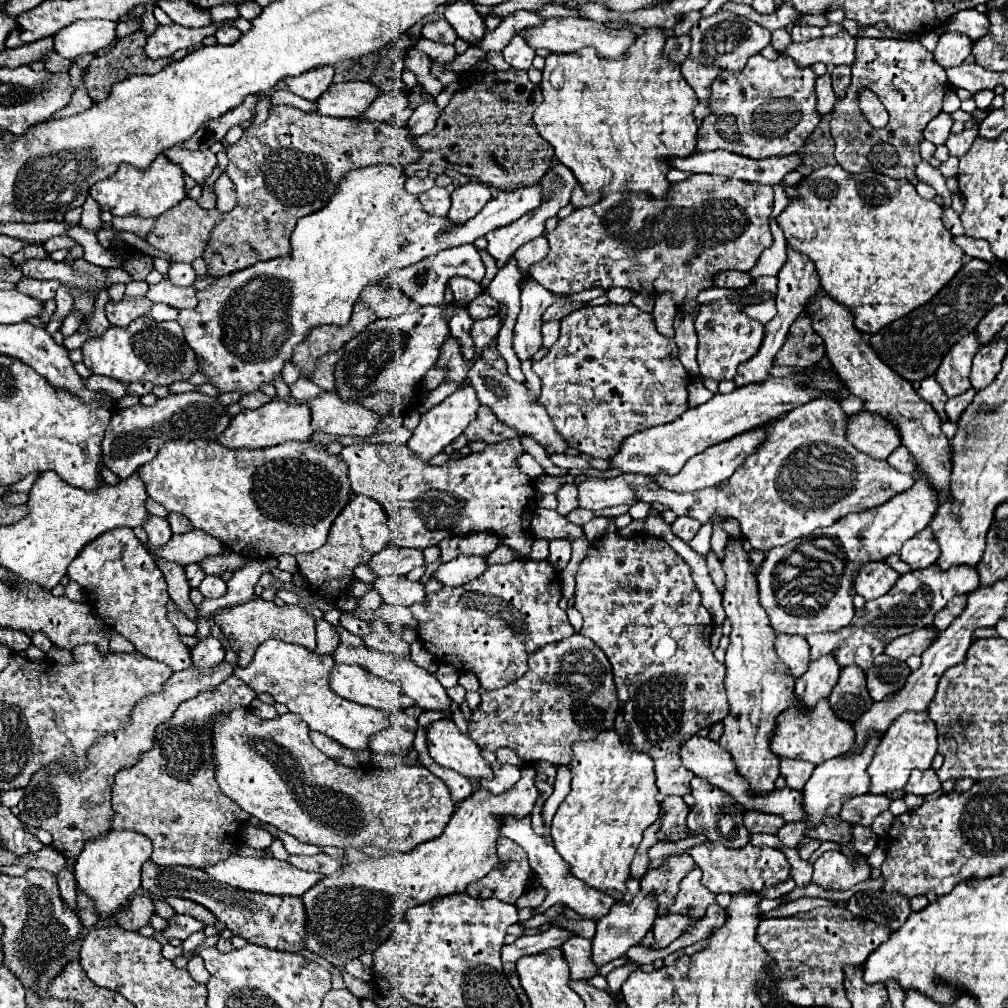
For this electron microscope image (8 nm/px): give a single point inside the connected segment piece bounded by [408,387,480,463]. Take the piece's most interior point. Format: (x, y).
(438, 427)

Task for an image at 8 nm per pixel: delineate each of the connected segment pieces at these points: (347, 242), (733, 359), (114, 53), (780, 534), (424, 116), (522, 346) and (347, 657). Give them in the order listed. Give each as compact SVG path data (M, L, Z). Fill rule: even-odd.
M370 165L350 171L326 207L302 217L296 223L294 235L290 237L290 257L262 261L254 267L234 271L220 279L216 287L196 293L198 305L194 309L182 309L176 321L184 329L186 343L196 353L198 371L208 377L210 385L214 385L220 393L238 391L248 395L260 391L262 383L274 383L274 379L280 377L284 365L292 359L294 347L302 343L314 327L326 323L346 325L364 287L376 285L380 279L384 279L384 275L414 265L442 249L474 243L478 237L484 237L486 233L520 219L524 213L540 205L540 187L500 191L476 217L456 225L450 223L448 217L428 215L420 207L420 201L404 189L404 181L406 177L402 169L394 165Z
M722 299L722 301L706 303L700 309L700 315L696 317L694 325L698 331L698 365L706 377L712 377L716 381L732 379L732 375L736 373L736 367L742 361L750 359L760 349L760 343L764 337L764 325L748 319L740 311L742 305L746 303Z
M136 31L136 33L132 33L132 35L124 37L124 39L118 39L116 45L114 45L106 55L98 55L98 57L90 63L84 83L86 83L88 95L90 95L94 101L106 99L108 93L110 93L110 89L112 89L112 85L118 83L118 81L122 81L122 79L128 79L130 75L158 73L158 71L162 71L166 65L170 65L170 59L156 59L156 61L152 61L152 59L148 59L148 57L144 55L144 49L142 49L142 47L144 47L144 43L146 43L146 37L148 37L146 33Z
M812 399L790 413L784 419L776 421L770 427L768 439L758 447L754 455L750 455L728 479L726 485L712 485L698 491L678 493L678 491L640 491L640 501L646 503L662 503L676 515L694 517L700 523L708 523L712 515L734 517L742 525L742 535L752 543L758 551L770 551L772 547L780 547L790 543L800 535L810 535L816 527L828 527L840 517L856 511L866 511L890 501L894 495L908 491L914 485L912 475L904 475L896 471L882 459L872 459L870 455L858 451L844 437L844 423L848 415L842 413L840 403L834 399Z
M422 103L420 107L414 109L414 113L412 113L406 129L408 129L414 137L424 135L424 133L432 131L432 127L434 127L434 123L436 123L438 117L440 117L440 113L438 113L438 109L436 109L436 103Z
M530 275L522 281L522 311L514 327L514 343L512 343L520 361L530 359L542 347L542 335L540 335L542 313L558 297L562 295L548 291Z
M338 645L338 649L334 651L334 661L336 663L356 663L356 665L362 665L364 669L368 669L370 673L374 673L376 677L382 677L390 683L398 683L402 687L402 691L414 699L414 705L420 707L422 711L440 711L444 715L444 719L452 719L452 711L450 711L450 703L452 699L448 697L446 689L440 685L440 681L428 673L426 669L418 667L412 659L408 657L400 657L400 655L394 655L394 653L378 653L378 651L372 651L368 647L346 647L346 645Z

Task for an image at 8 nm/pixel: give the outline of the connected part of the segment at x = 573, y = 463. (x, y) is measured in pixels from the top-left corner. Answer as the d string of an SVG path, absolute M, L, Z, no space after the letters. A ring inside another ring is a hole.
M558 453L558 455L548 455L548 459L558 465L558 467L564 467L564 469L588 469L588 461L582 459L582 457L572 457L572 455L566 455L566 453Z

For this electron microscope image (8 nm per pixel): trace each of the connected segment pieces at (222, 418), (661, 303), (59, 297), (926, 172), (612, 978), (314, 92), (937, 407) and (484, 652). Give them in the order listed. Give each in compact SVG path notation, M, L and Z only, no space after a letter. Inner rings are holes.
M170 393L164 399L158 399L156 405L144 407L134 405L130 409L116 409L112 413L106 437L102 441L102 463L120 479L128 479L140 465L152 461L160 449L160 443L172 439L216 439L230 425L230 417L224 411L224 405L216 403L216 397L194 393Z
M660 295L660 299L656 299L656 303L654 303L654 321L656 321L656 327L660 327L662 335L668 335L668 337L674 335L676 313L678 313L678 307L668 295Z
M62 285L56 292L56 310L48 325L46 325L46 331L50 333L50 335L53 335L60 329L66 315L68 315L73 308L74 299L70 294L70 289L72 287L73 286L70 285Z
M922 161L922 163L918 165L918 169L916 169L916 175L918 175L920 181L930 183L930 185L936 189L936 193L944 197L944 205L942 205L942 207L950 207L950 203L952 203L952 201L950 201L950 195L952 195L952 193L946 189L944 177L942 177L942 173L940 173L938 167L932 167L930 163Z
M628 963L628 965L620 967L620 969L610 971L610 973L608 973L608 977L606 977L606 981L608 981L608 991L610 991L612 995L618 995L618 991L620 991L620 987L622 987L624 979L626 979L632 971L636 971L636 969L638 969L638 965L636 965L636 963Z
M314 67L310 71L306 71L304 75L286 77L284 81L286 81L286 87L294 95L300 95L300 97L304 97L308 101L316 101L330 87L332 77L334 77L332 67Z
M934 377L932 379L922 379L920 383L914 383L914 389L924 401L928 401L934 407L934 411L940 415L942 421L948 421L948 417L944 413L944 403L946 403L948 397L944 395L942 387L936 383Z
M514 559L506 565L490 565L480 577L456 589L430 593L410 611L418 621L418 641L438 663L474 673L484 691L494 691L520 679L534 651L574 635L566 611L558 607L560 597L558 571L548 559Z

